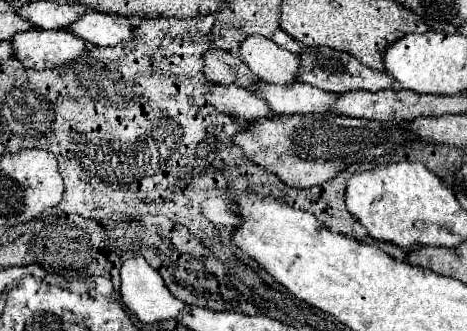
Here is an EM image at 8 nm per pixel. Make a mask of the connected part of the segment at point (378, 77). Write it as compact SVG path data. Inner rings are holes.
M307 47L307 51L301 55L301 81L321 87L325 91L333 93L347 93L347 91L381 91L391 89L395 85L395 79L387 73L373 71L367 65L361 65L355 57L349 53L341 53L327 47Z

